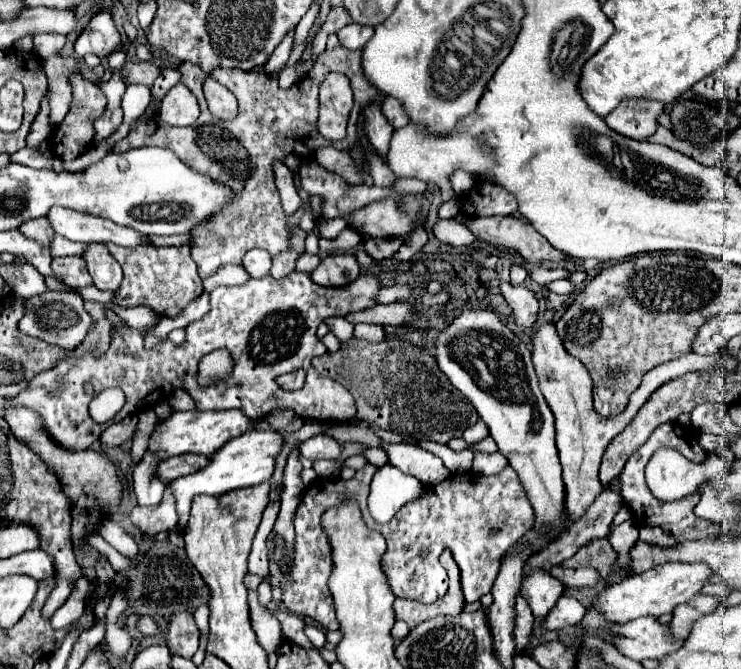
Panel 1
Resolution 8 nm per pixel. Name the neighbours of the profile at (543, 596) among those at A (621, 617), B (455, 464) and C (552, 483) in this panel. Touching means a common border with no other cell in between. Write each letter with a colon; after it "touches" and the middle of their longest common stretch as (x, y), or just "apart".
A: apart
B: apart
C: apart

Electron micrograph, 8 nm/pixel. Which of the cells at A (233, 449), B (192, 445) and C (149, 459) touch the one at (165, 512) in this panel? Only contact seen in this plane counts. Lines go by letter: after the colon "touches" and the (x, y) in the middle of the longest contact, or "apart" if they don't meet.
A: touches (175, 503)
B: apart
C: touches (157, 503)

